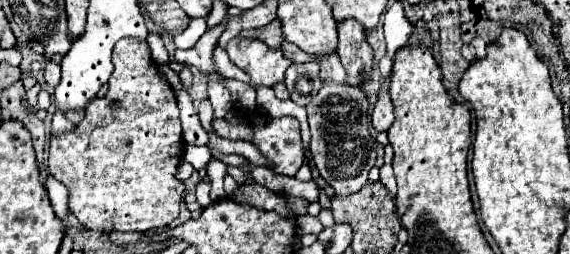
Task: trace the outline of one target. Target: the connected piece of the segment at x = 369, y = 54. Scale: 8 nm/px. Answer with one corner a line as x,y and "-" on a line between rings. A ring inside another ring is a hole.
341,21
337,25
339,31
339,49
337,55
347,71
347,83
349,85
363,85
359,81
365,81
371,73
373,63
373,49
369,47
365,39
365,29
357,25
357,21

